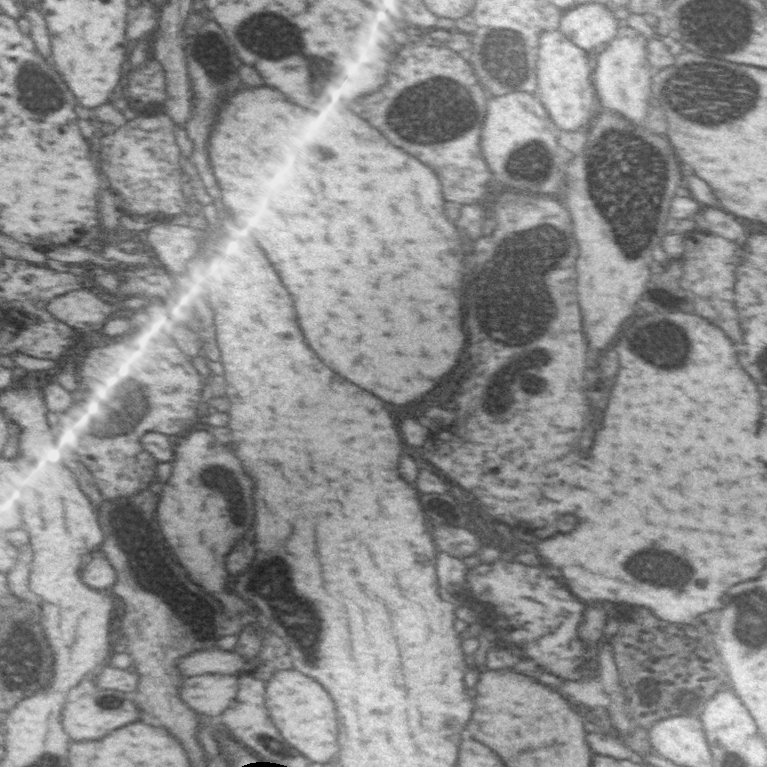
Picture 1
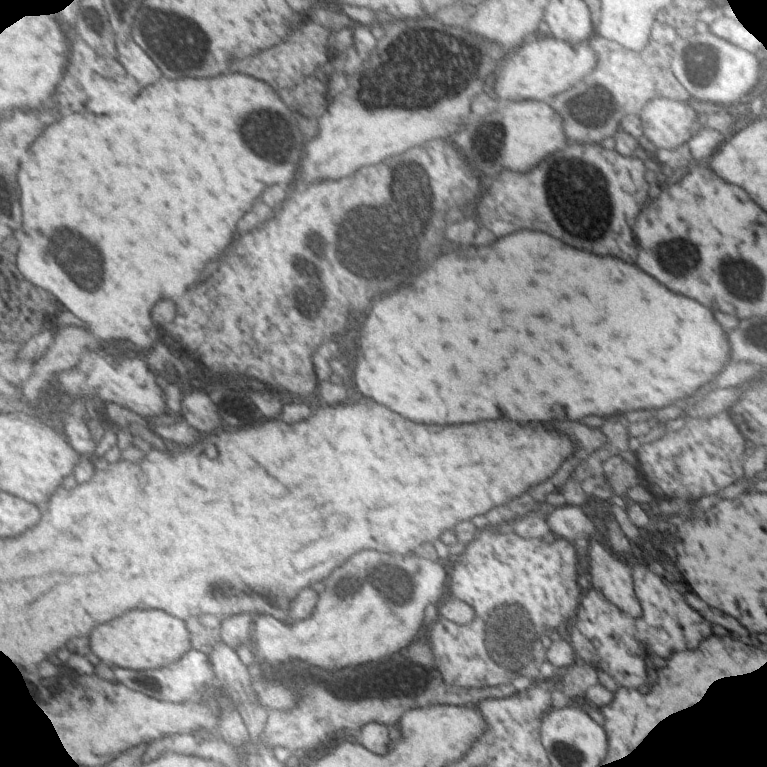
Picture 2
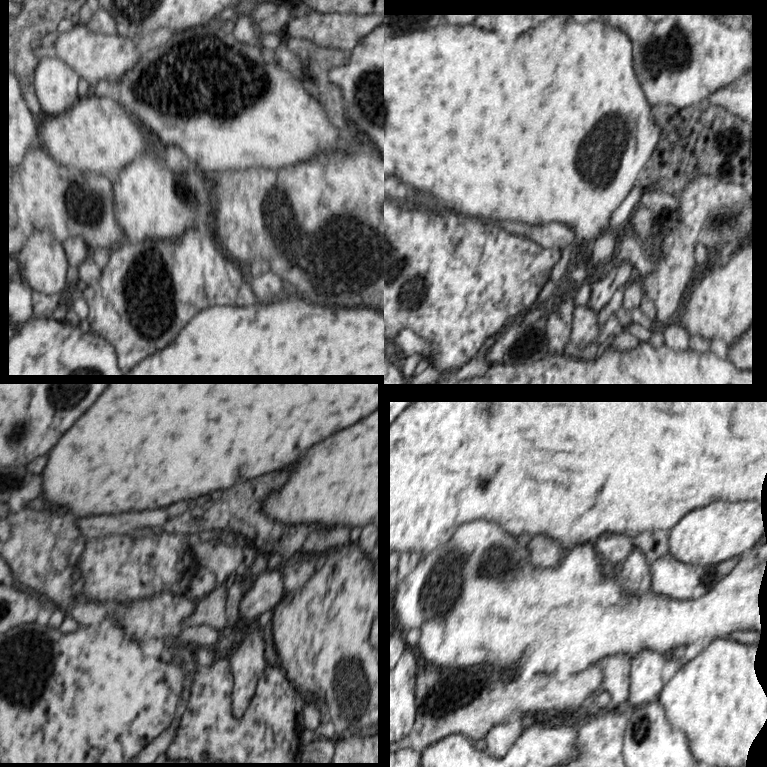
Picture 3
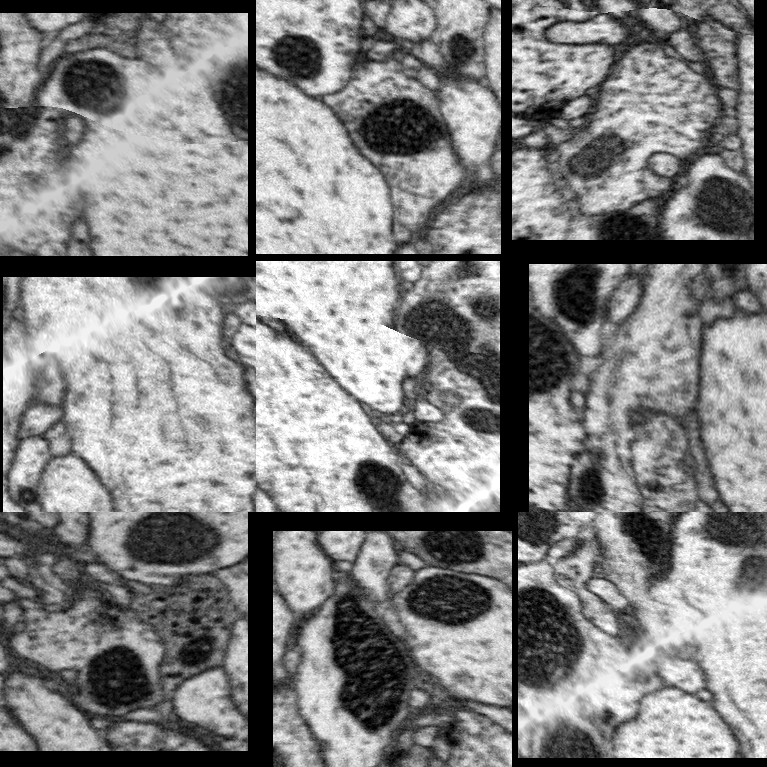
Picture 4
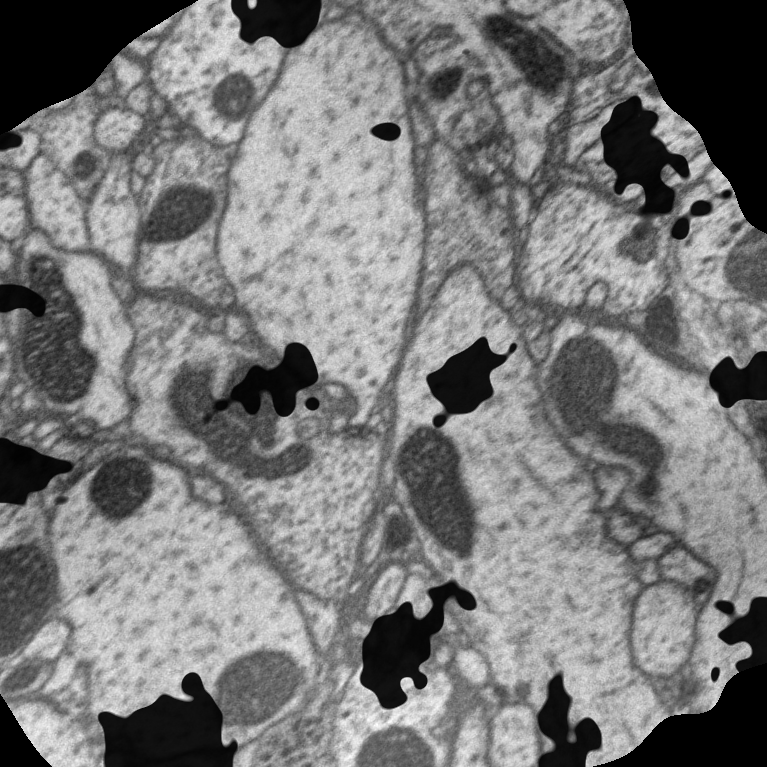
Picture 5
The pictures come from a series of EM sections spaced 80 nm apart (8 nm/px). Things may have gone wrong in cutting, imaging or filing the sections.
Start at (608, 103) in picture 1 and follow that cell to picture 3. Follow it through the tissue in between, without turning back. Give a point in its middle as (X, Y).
(93, 55)

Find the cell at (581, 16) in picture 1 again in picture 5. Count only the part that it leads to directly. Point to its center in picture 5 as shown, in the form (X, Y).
(6, 217)

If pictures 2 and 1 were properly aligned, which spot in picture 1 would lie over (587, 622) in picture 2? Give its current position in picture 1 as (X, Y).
(67, 349)

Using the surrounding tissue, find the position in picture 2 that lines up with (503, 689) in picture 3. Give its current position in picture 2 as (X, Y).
(353, 698)

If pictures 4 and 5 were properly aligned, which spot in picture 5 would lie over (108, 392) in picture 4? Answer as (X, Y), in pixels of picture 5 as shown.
(577, 559)

